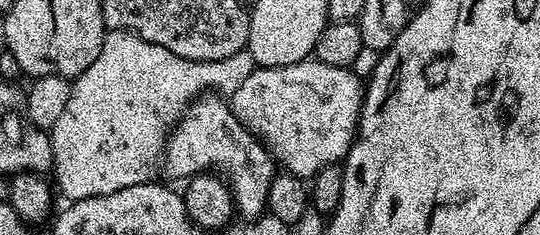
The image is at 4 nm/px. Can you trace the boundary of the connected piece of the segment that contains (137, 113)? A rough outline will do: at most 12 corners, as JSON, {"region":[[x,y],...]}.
{"region":[[122,29],[48,131],[67,202],[154,181],[195,97],[249,48],[193,61]]}

